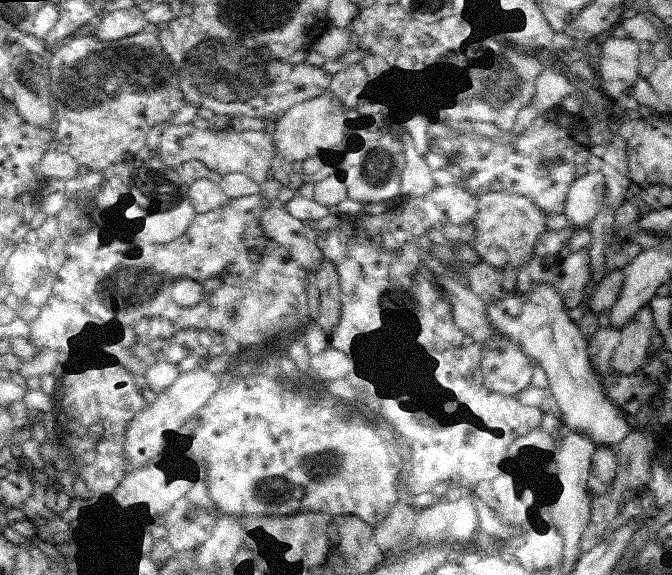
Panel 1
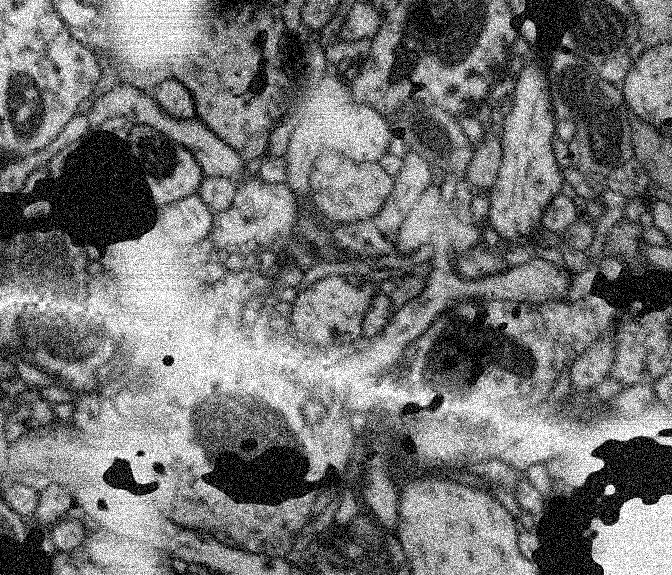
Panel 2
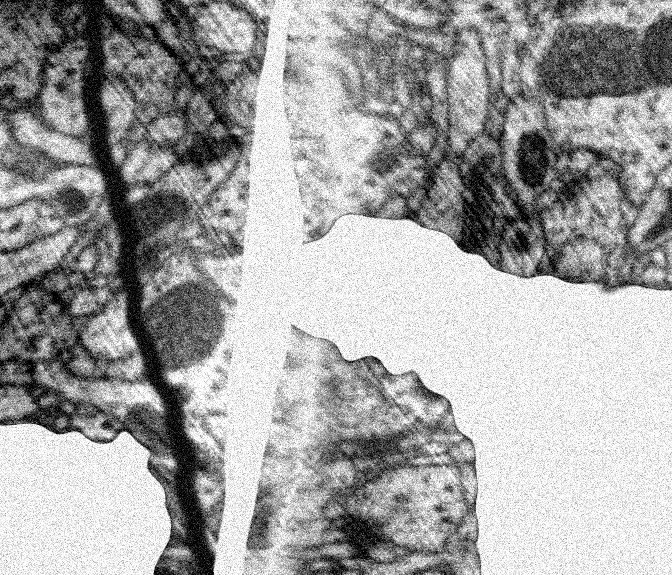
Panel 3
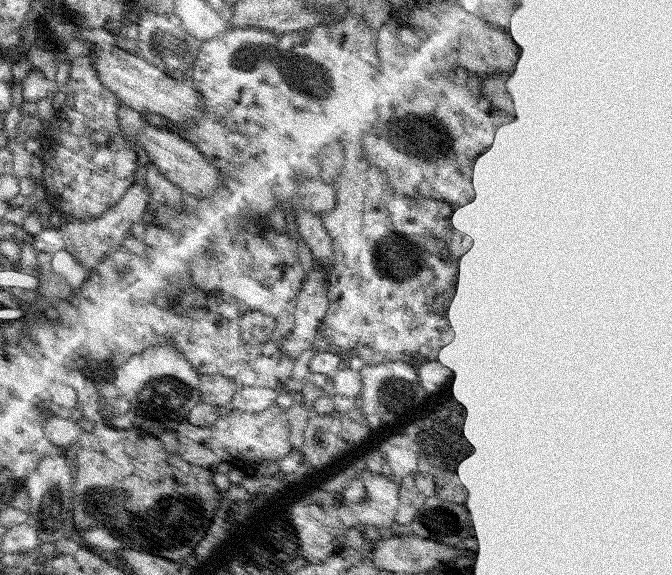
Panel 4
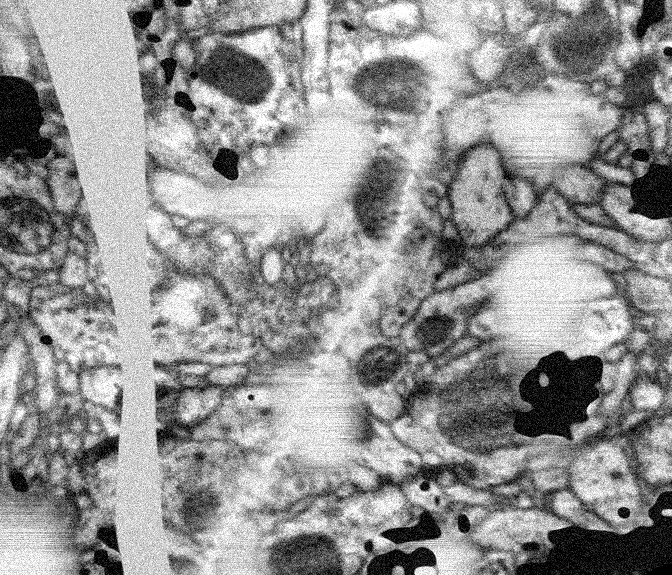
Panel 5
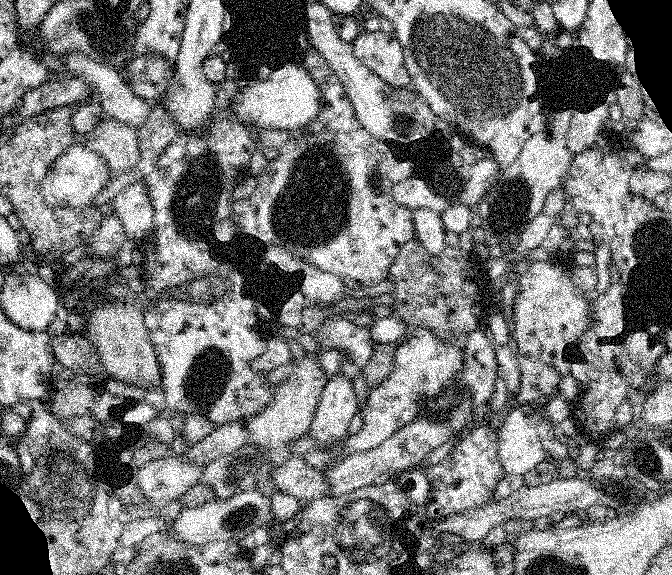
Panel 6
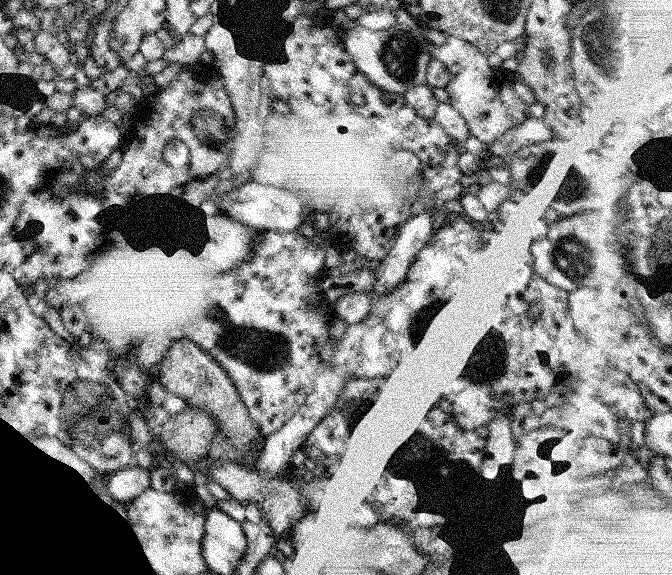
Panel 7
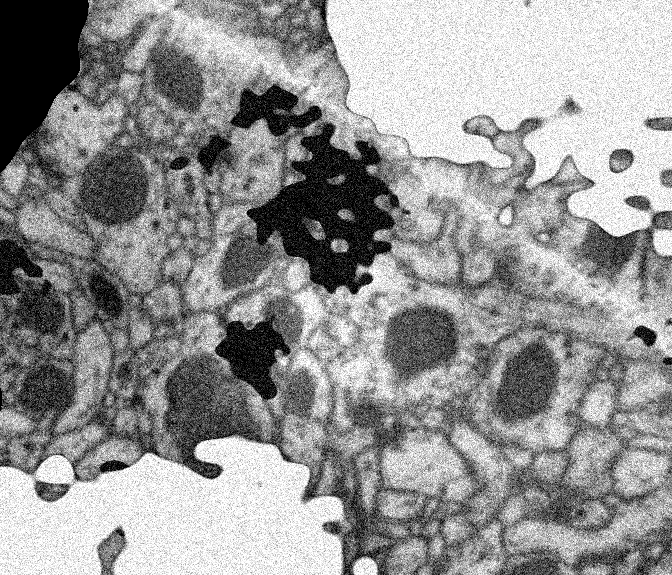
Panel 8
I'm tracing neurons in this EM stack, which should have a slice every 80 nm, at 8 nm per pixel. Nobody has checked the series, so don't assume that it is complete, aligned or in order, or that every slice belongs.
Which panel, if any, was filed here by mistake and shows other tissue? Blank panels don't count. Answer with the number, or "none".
2

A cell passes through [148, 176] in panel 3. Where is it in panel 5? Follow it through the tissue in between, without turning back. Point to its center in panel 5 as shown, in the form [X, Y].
[400, 18]

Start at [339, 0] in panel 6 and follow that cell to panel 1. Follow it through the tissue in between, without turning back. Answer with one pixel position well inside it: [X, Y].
[584, 199]

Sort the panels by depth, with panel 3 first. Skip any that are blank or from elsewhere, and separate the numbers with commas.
3, 6, 5, 8, 7, 4, 1

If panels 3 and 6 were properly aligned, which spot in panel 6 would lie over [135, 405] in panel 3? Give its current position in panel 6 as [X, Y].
[377, 92]

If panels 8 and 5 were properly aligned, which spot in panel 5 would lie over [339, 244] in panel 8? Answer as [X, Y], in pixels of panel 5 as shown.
[312, 303]

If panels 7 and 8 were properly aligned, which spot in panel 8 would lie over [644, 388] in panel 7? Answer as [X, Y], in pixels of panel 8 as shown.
[318, 469]

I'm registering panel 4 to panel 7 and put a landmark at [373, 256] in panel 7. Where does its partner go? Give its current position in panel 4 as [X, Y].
[298, 249]

